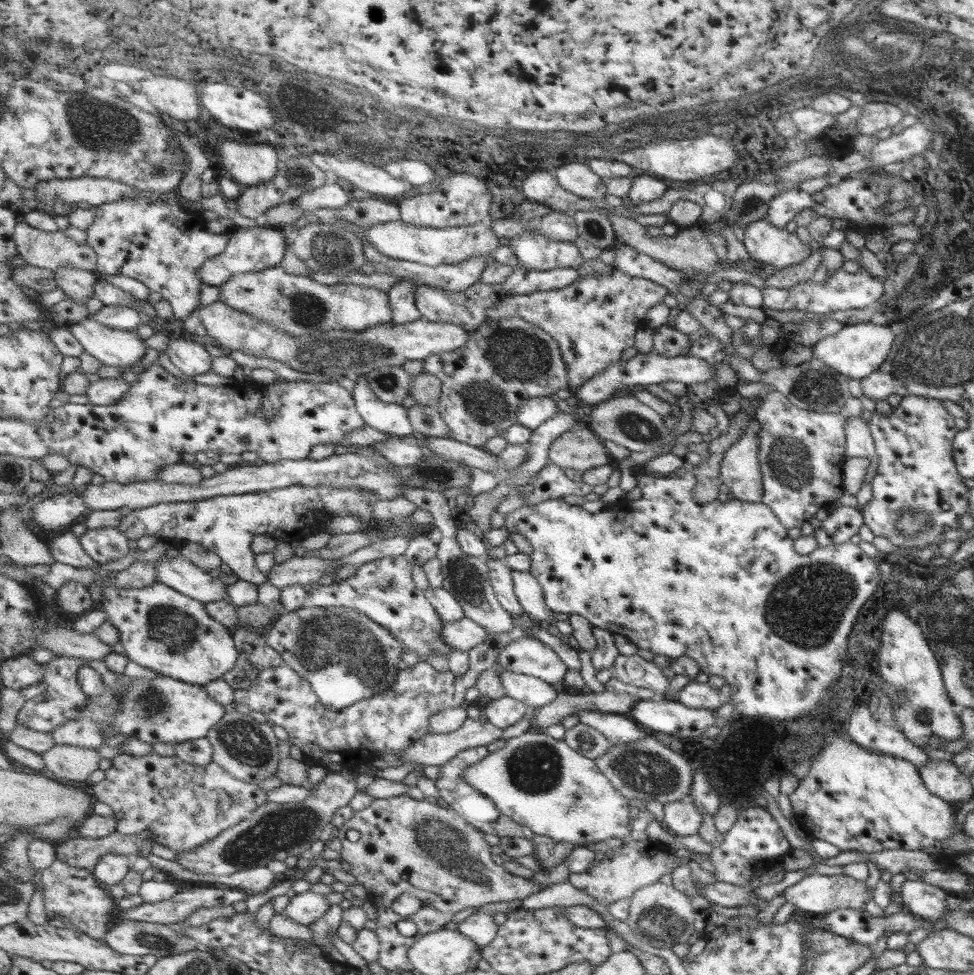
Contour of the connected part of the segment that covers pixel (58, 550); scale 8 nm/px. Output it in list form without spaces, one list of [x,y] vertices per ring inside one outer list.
[[[71,531],[53,538],[49,545],[58,562],[92,569],[99,564],[91,553],[84,548],[83,541],[78,536],[74,536]]]

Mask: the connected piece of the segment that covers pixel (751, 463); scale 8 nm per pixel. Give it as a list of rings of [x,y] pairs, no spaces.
[[[755,419],[748,422],[744,434],[730,445],[720,463],[720,480],[735,498],[758,503],[762,500],[763,482],[758,458],[758,429]]]

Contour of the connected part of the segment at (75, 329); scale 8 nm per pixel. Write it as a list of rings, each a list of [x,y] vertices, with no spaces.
[[[93,317],[68,328],[82,342],[86,352],[105,365],[130,369],[130,365],[140,365],[146,354],[144,339],[137,332],[110,328]]]

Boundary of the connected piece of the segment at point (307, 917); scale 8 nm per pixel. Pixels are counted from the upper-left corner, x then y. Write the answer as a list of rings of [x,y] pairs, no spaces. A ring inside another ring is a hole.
[[[309,890],[296,894],[283,912],[298,923],[311,926],[312,922],[318,922],[330,908],[332,903],[326,895]]]

